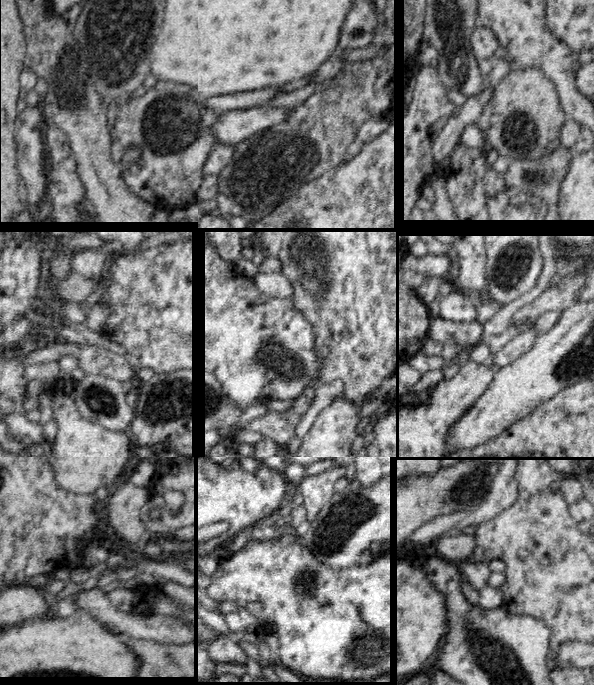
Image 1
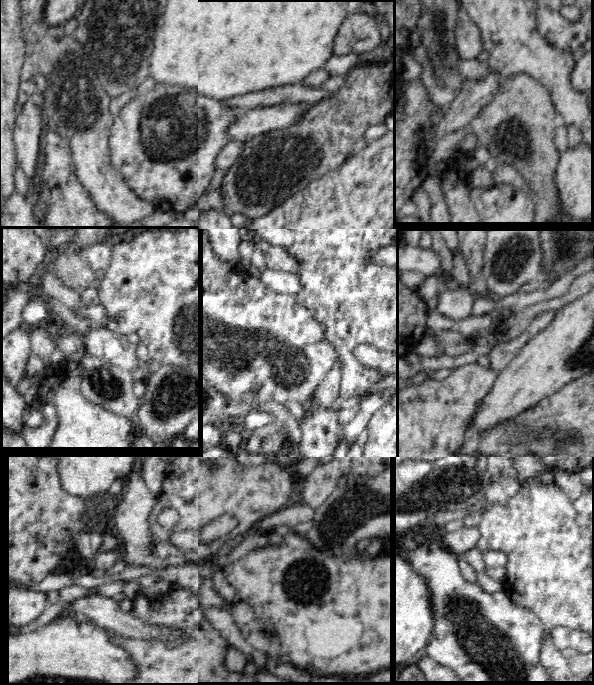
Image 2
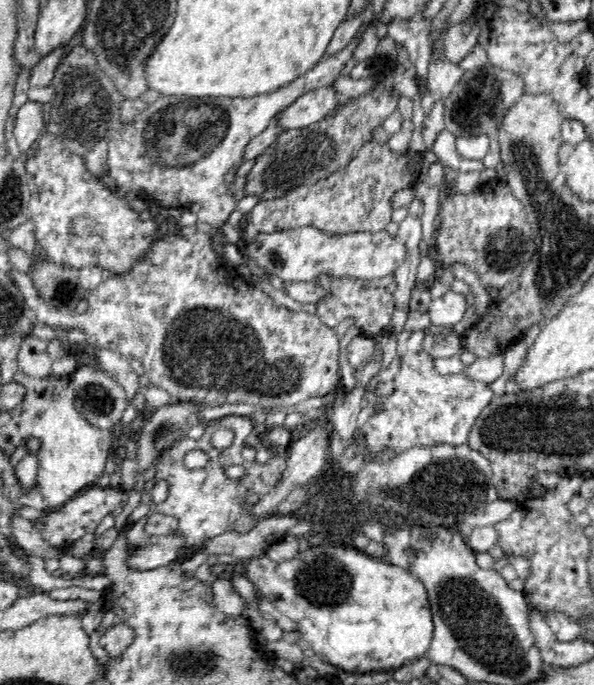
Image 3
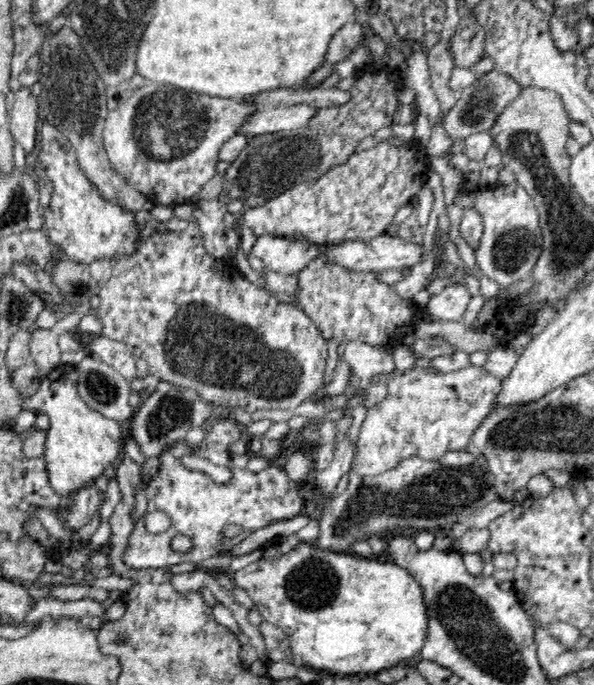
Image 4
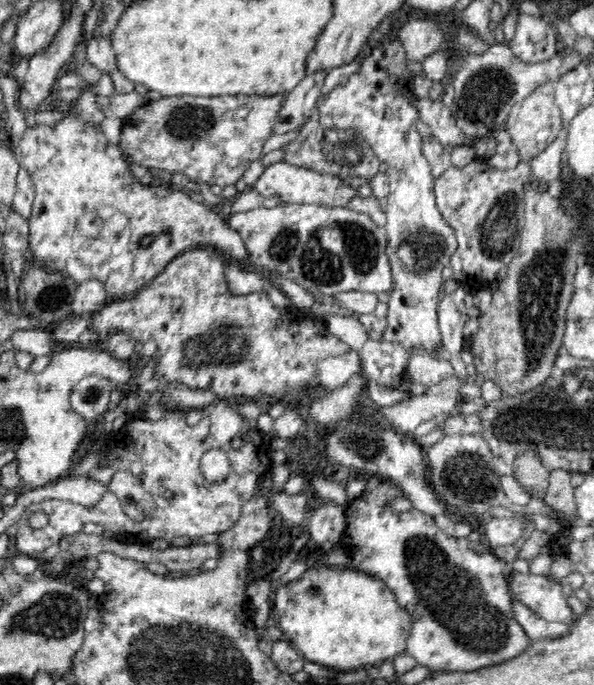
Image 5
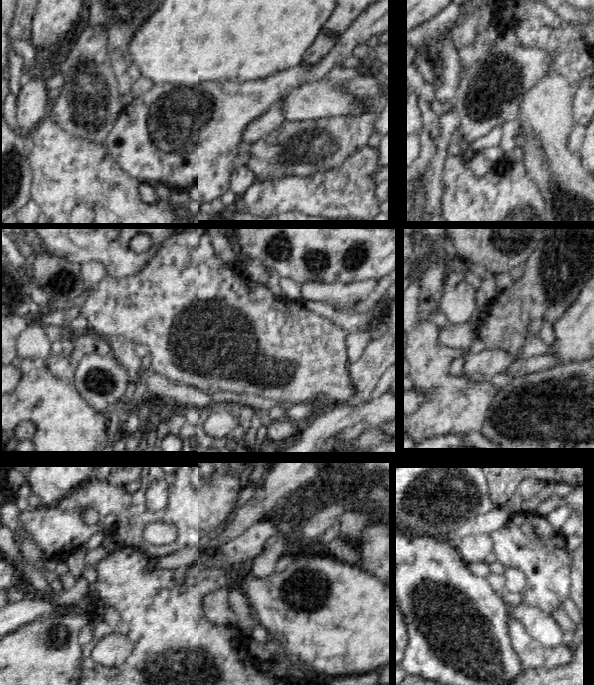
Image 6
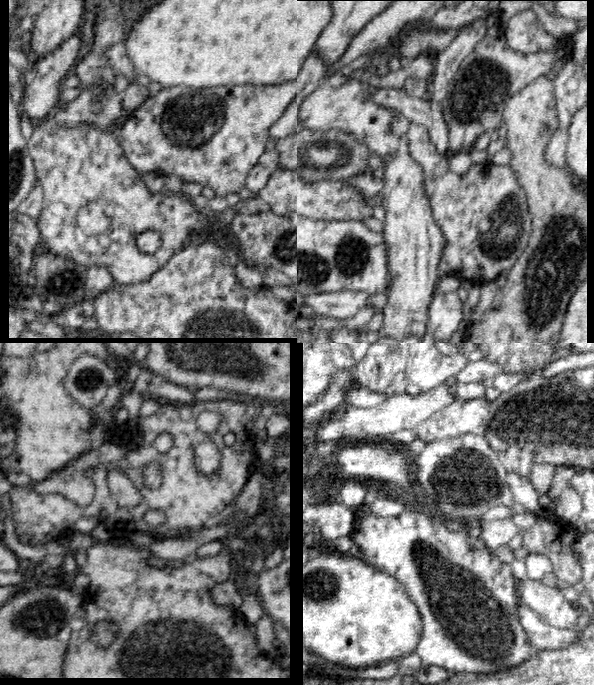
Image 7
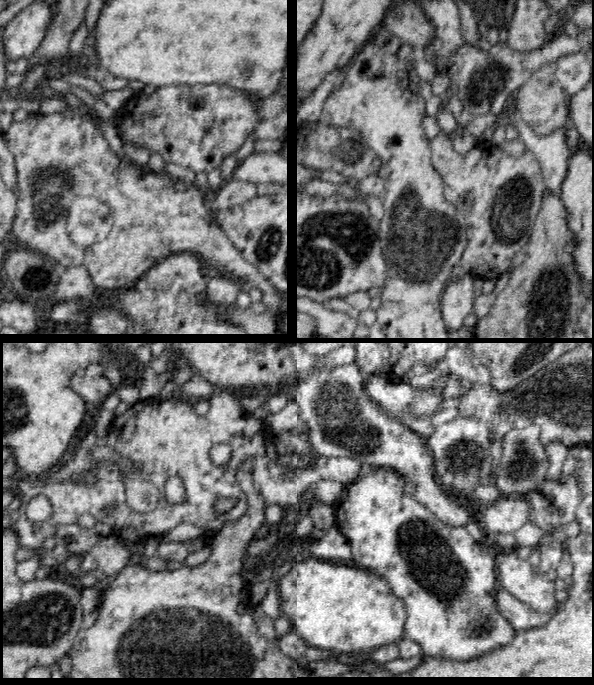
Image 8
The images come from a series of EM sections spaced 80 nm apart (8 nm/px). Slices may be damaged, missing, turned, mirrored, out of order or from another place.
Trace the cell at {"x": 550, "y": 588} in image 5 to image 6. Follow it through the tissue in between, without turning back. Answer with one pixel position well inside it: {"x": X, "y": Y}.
{"x": 547, "y": 630}

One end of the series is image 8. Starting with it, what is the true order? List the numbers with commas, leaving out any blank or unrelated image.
8, 5, 7, 6, 3, 4, 2, 1

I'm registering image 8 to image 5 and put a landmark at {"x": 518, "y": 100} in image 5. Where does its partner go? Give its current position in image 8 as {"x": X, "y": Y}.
{"x": 519, "y": 86}

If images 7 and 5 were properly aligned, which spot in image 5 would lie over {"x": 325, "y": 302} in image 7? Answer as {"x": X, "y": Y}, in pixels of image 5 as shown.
{"x": 337, "y": 297}

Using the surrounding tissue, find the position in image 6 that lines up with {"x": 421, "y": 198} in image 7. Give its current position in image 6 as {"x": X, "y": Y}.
{"x": 439, "y": 190}

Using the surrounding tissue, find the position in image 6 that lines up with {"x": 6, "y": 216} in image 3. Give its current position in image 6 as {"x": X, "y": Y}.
{"x": 10, "y": 209}

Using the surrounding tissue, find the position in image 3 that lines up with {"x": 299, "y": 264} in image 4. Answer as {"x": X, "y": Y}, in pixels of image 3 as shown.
{"x": 306, "y": 268}

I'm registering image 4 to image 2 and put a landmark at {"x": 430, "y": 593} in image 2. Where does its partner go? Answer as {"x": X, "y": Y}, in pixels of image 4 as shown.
{"x": 432, "y": 595}

